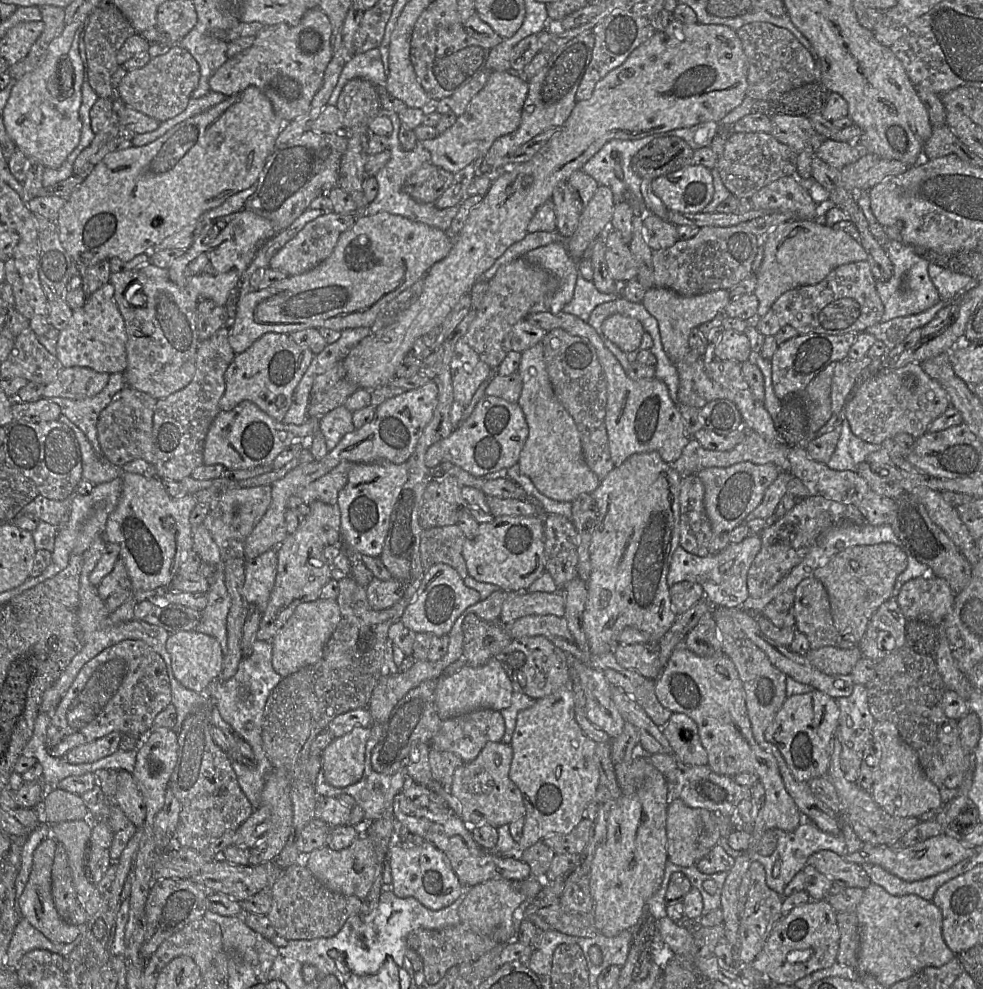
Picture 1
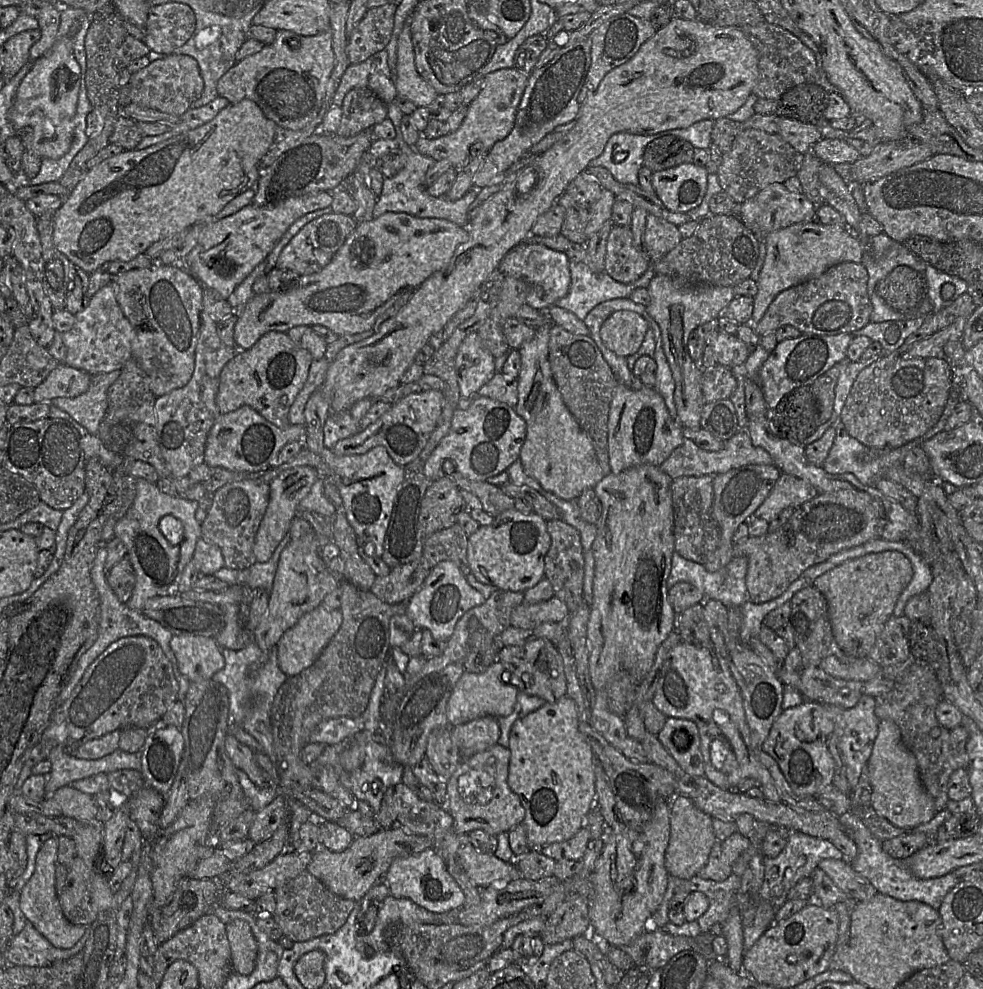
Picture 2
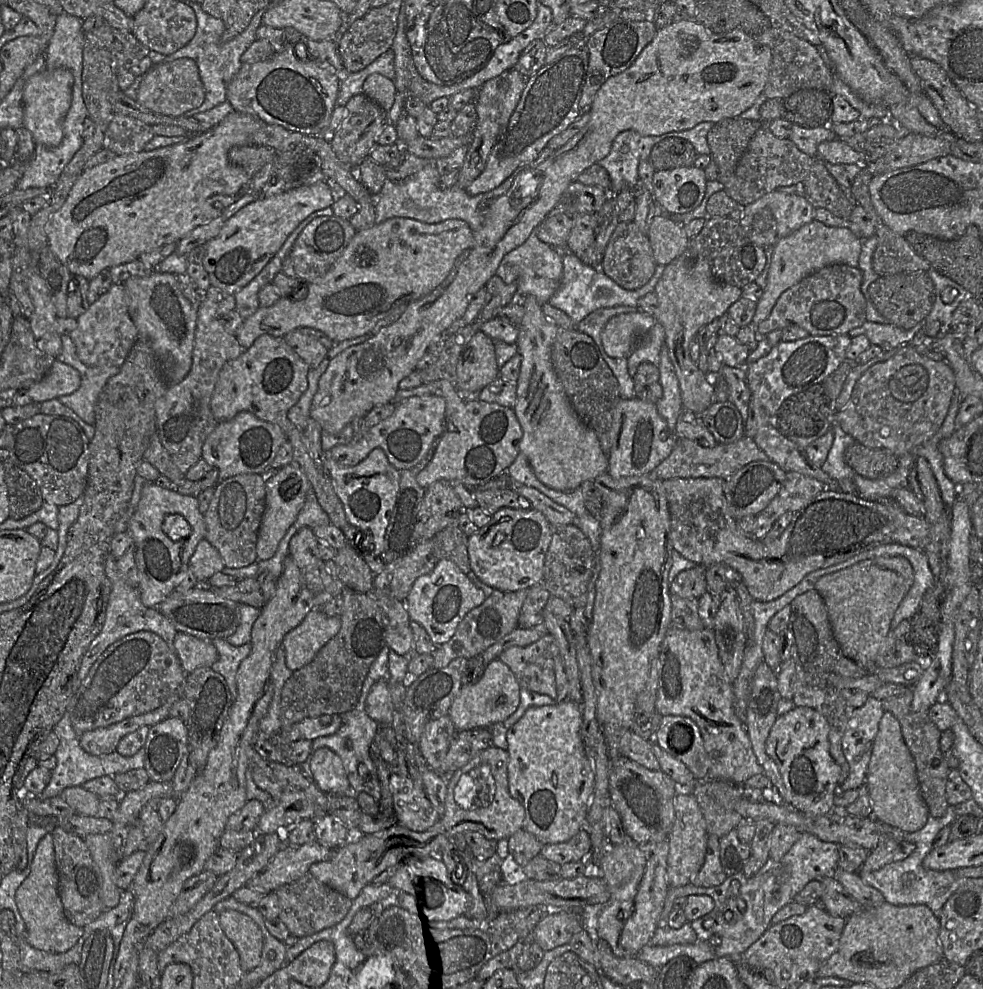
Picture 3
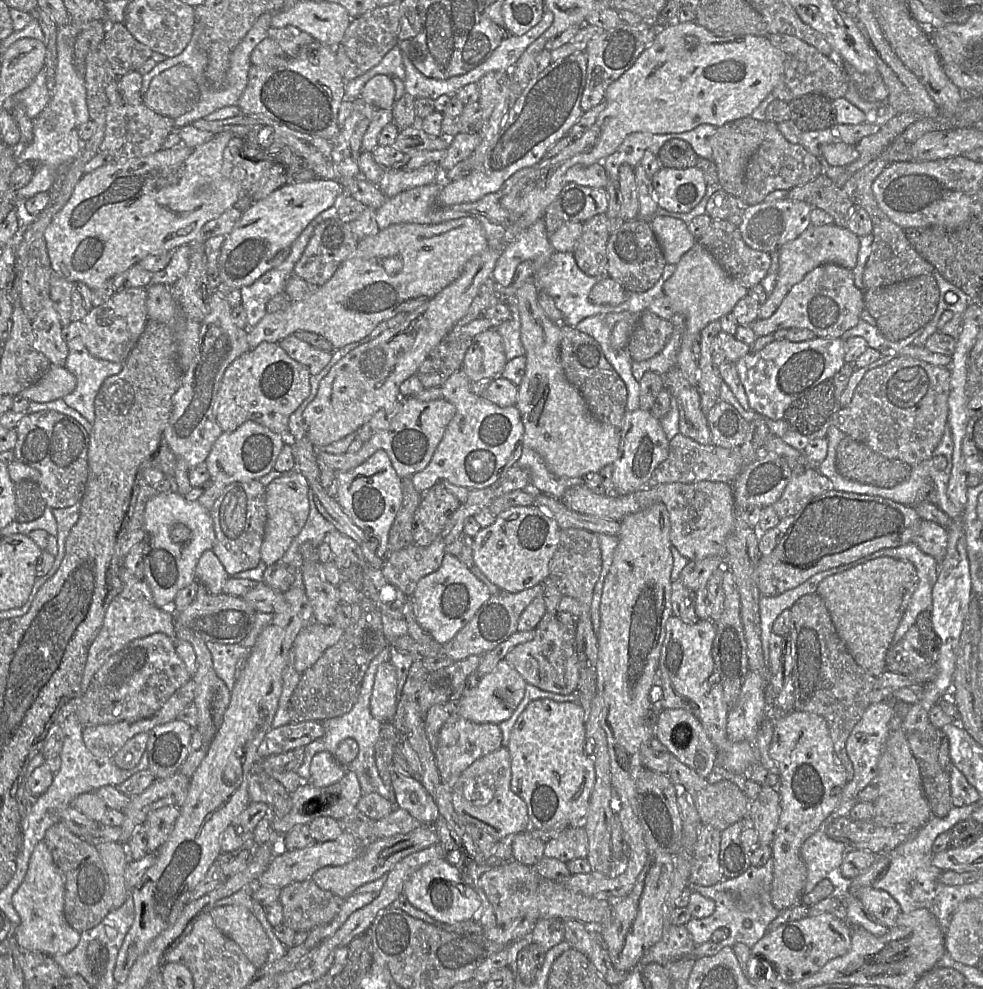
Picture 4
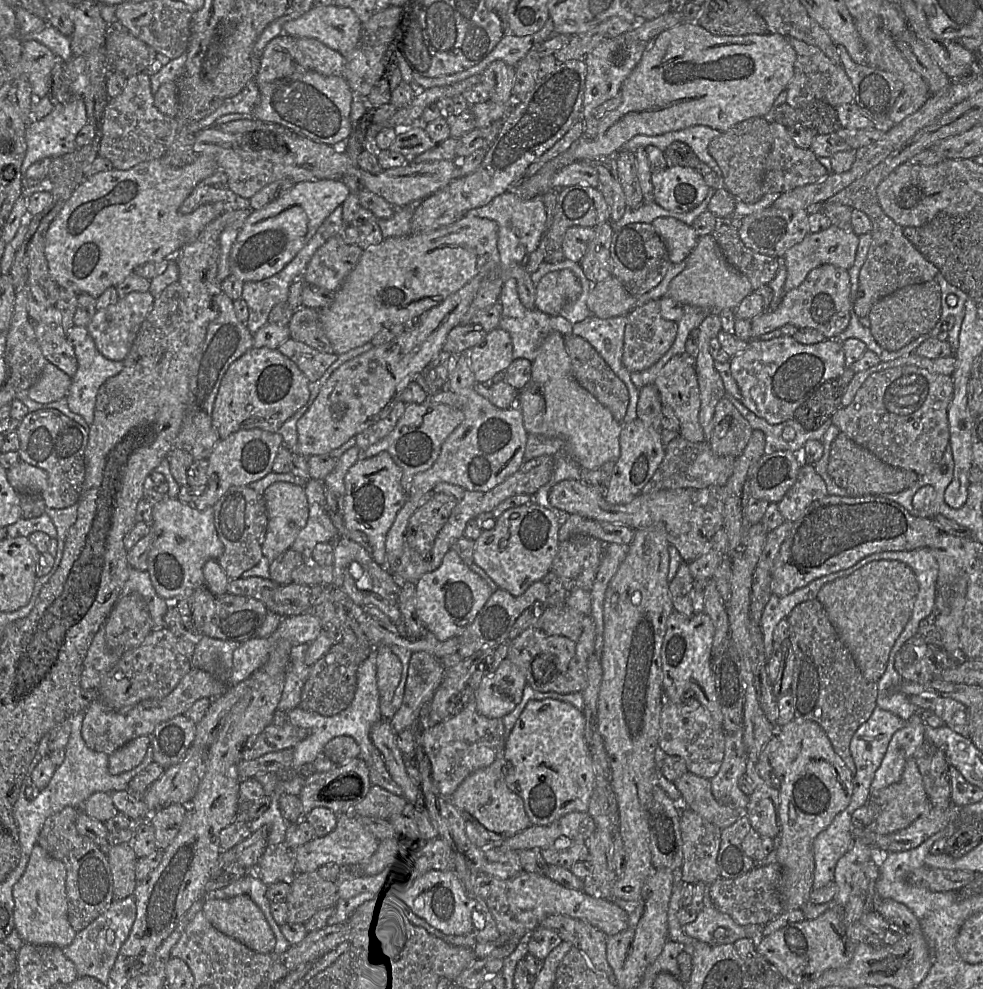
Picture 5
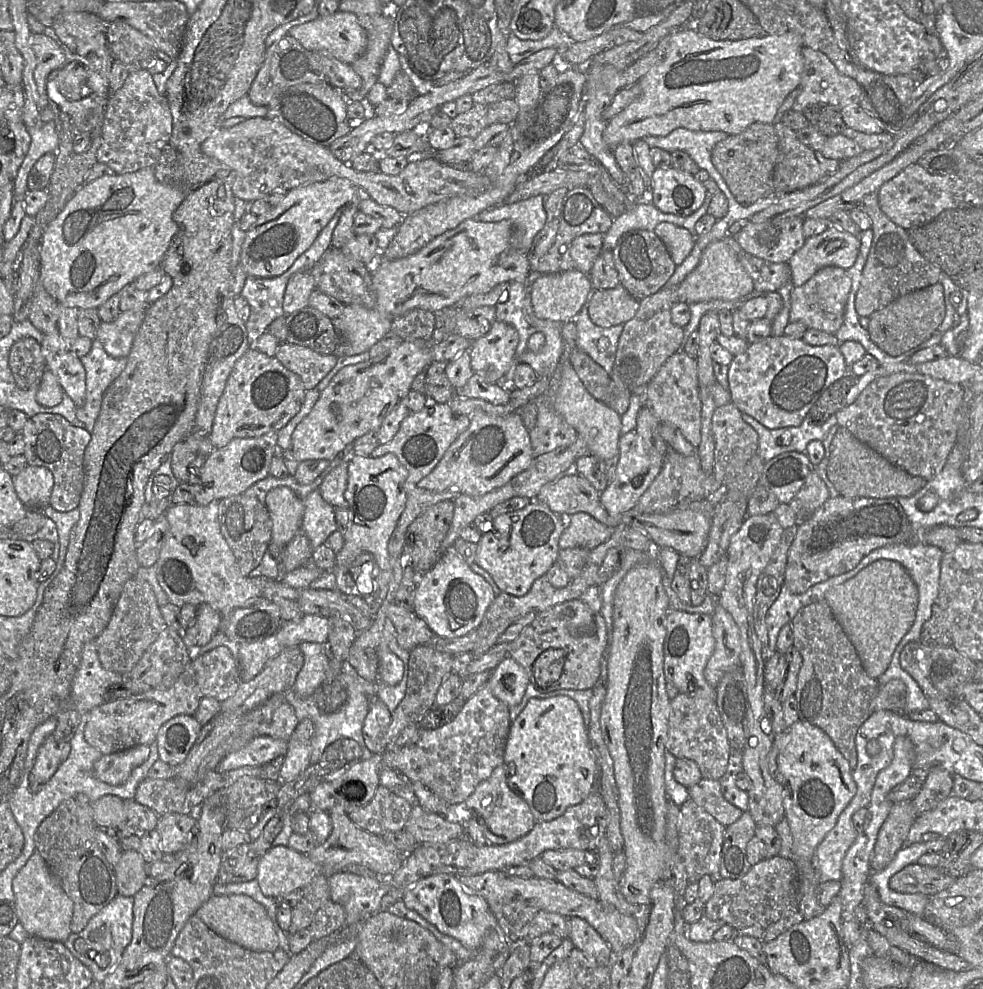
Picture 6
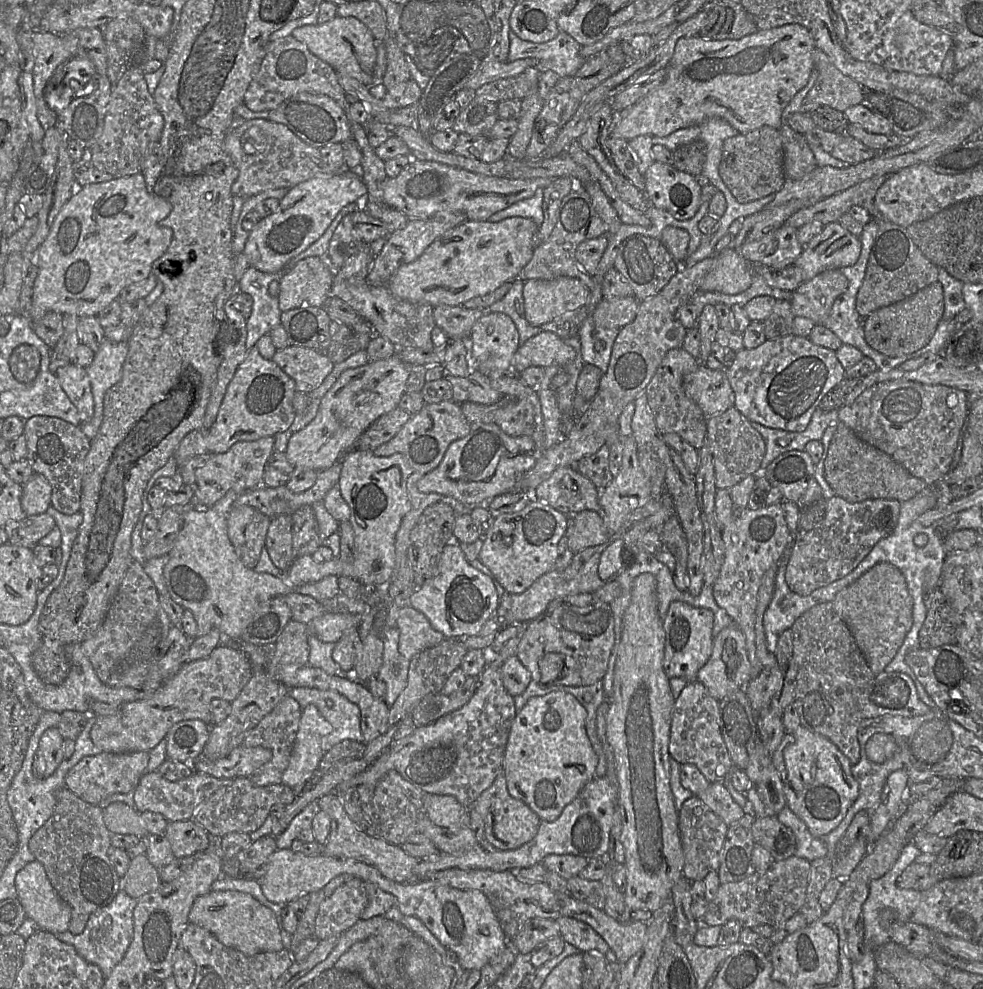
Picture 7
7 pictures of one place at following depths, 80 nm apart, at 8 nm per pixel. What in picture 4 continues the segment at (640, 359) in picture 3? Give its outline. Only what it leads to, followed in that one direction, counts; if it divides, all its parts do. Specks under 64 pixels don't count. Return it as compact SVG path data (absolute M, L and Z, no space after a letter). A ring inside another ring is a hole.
M675 314L671 319L673 332L663 350L654 357L645 361L632 361L632 375L636 381L640 381L647 371L664 376L669 370L676 367L676 359L680 349L681 338L685 330L685 319L681 314Z

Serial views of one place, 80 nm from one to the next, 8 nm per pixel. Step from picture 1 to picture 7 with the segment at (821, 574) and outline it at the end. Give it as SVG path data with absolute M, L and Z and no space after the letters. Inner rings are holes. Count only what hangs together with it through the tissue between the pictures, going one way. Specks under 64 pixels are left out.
M878 563L842 589L832 603L850 629L874 675L883 672L913 624L913 599L901 571L891 563Z

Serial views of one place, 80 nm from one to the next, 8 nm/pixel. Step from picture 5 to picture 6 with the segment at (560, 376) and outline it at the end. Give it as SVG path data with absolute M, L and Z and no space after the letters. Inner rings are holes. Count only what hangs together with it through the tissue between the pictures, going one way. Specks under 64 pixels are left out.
M570 361L561 363L558 388L554 394L547 395L554 410L586 441L589 454L605 461L619 455L619 440L622 435L621 415L587 391Z

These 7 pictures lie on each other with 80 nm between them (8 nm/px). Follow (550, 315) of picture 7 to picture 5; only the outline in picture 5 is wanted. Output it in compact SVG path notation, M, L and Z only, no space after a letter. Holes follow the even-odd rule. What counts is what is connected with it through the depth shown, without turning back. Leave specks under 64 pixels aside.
M568 269L555 271L544 275L536 285L535 307L548 315L559 315L568 302L578 298L582 291L577 277Z

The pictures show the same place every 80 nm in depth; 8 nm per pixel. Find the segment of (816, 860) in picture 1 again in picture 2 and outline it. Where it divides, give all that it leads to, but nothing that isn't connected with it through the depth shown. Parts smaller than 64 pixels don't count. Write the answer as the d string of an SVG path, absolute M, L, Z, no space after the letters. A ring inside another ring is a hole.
M824 859L818 864L818 868L823 870L847 897L858 902L867 901L878 893L865 877L843 859Z

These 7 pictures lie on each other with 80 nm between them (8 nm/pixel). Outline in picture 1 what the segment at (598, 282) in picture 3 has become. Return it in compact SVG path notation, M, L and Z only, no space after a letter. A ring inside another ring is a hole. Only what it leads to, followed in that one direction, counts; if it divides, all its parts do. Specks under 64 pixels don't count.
M579 273L575 284L573 298L563 307L563 312L570 313L587 322L593 309L601 303L617 299L621 296L626 282L616 281L616 292L607 294L600 292L592 281L588 281Z

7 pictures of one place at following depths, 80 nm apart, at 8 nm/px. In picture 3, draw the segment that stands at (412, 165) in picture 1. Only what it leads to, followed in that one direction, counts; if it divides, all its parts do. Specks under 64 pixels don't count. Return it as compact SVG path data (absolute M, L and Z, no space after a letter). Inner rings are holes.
M433 162L402 180L386 179L380 193L375 198L375 223L381 223L393 217L411 218L427 224L460 219L465 221L473 232L478 231L484 222L484 215L479 205L484 194L469 195L457 185L442 188L440 177Z

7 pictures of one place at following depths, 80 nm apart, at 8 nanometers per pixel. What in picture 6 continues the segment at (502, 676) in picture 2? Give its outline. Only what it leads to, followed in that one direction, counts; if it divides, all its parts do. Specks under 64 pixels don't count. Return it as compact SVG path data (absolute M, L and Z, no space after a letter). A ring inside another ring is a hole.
M508 656L492 671L485 684L500 701L511 708L521 702L529 682L525 669Z

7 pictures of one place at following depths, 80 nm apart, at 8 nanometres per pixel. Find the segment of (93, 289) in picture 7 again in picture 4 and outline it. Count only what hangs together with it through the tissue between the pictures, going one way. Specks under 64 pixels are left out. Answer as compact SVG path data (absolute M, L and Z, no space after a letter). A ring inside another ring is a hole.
M222 132L215 134L213 139L197 147L188 147L185 144L178 144L173 148L161 149L145 157L134 158L128 161L113 161L110 164L99 167L91 173L84 174L75 186L67 203L53 217L45 231L47 252L53 271L71 282L83 282L89 286L90 289L96 289L106 280L124 272L147 256L161 255L168 251L174 251L180 246L191 245L207 222L221 216L229 208L234 207L243 195L247 195L243 193L241 187L236 182L222 174L224 150L233 137L234 135L230 132Z

